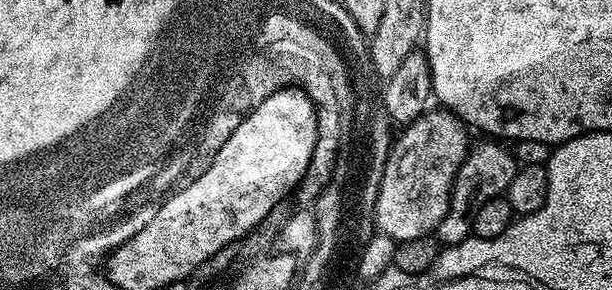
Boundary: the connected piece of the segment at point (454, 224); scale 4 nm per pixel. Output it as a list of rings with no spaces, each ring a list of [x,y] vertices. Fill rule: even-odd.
[[[487,142],[491,144],[479,144],[468,151],[463,164],[455,175],[455,181],[451,187],[451,205],[447,207],[445,218],[441,218],[437,229],[437,240],[440,245],[450,246],[460,244],[462,240],[472,235],[471,227],[473,218],[485,202],[493,198],[503,196],[507,191],[509,182],[513,182],[513,174],[517,167],[514,151],[510,147],[502,148],[502,143]]]

